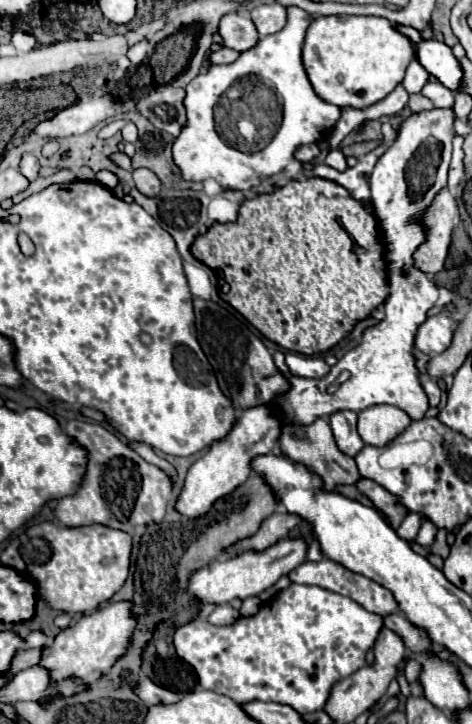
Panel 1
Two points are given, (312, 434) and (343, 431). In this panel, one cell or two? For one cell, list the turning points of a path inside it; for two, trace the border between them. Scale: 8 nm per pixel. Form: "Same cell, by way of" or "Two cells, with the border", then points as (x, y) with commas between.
Two cells, with the border (328, 419), (338, 449), (340, 449), (340, 451), (344, 453), (344, 455), (348, 455), (348, 457), (355, 458)

